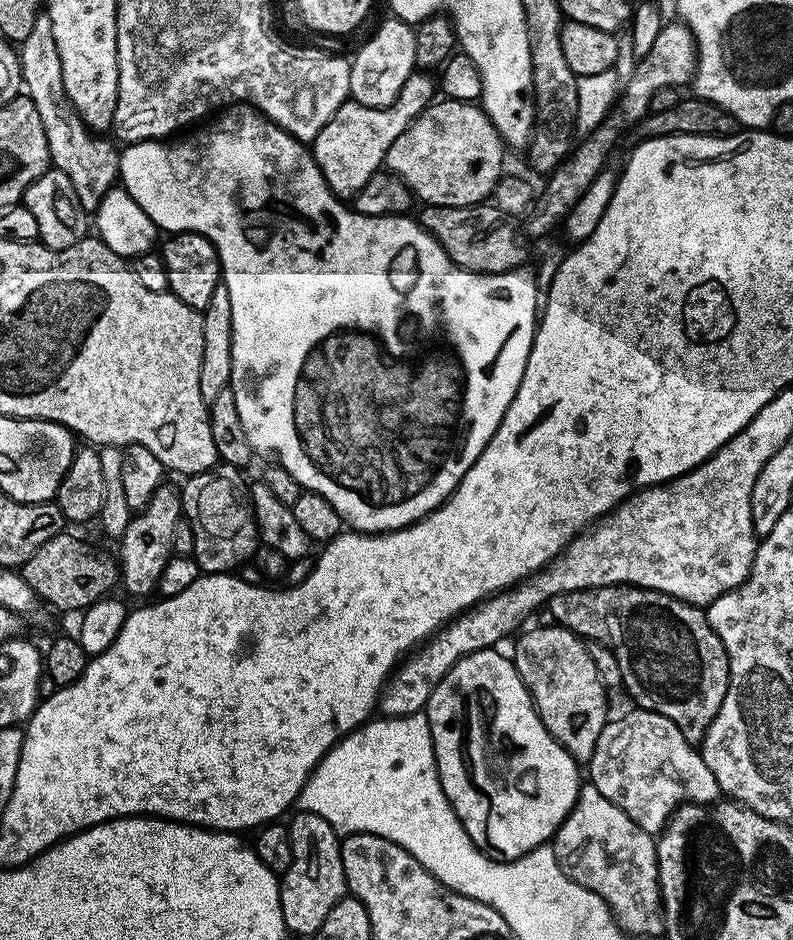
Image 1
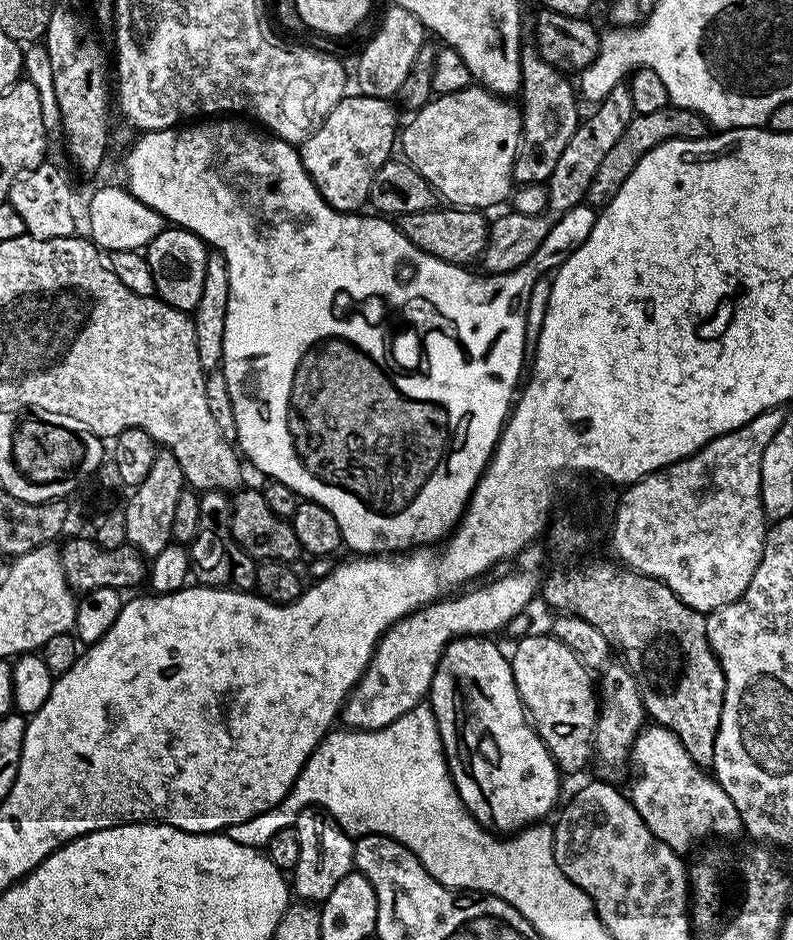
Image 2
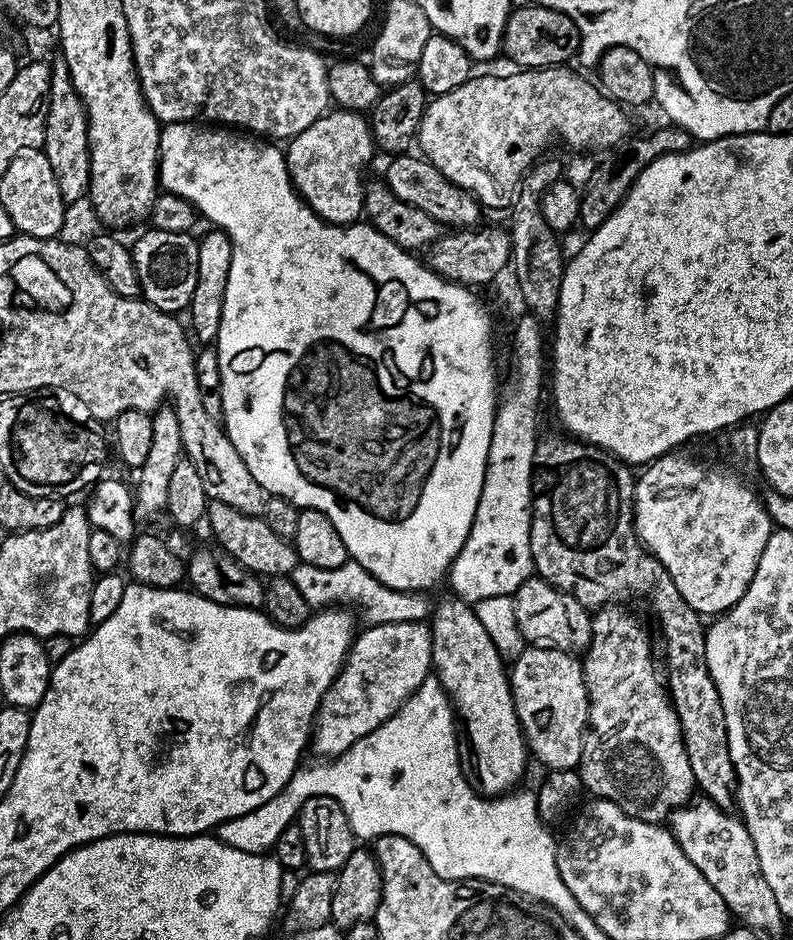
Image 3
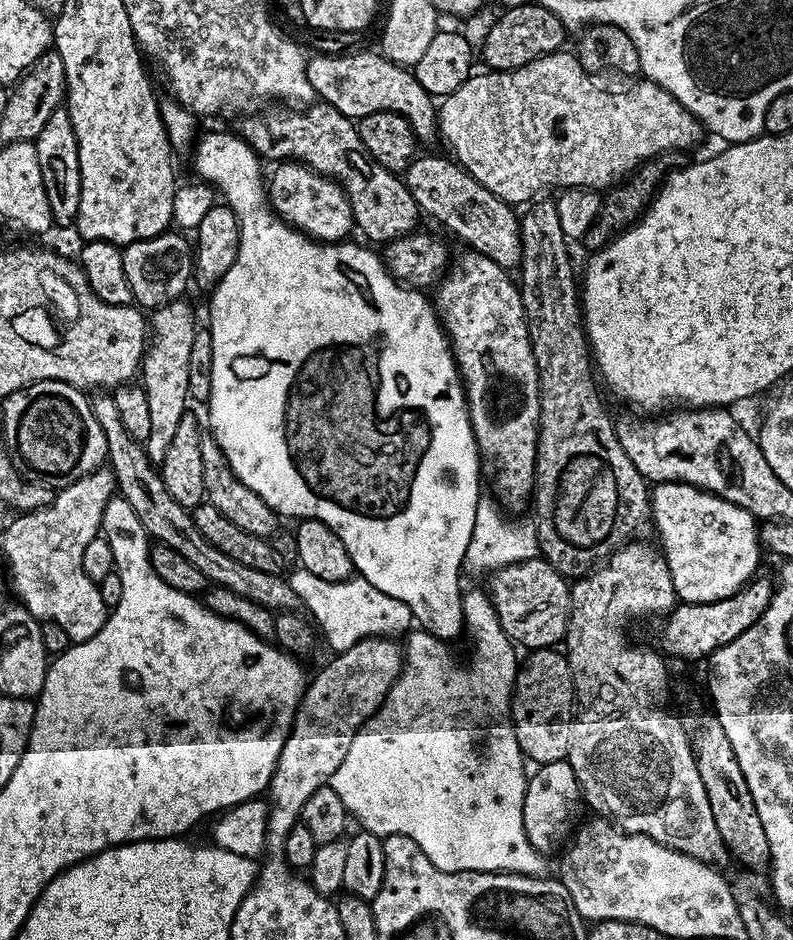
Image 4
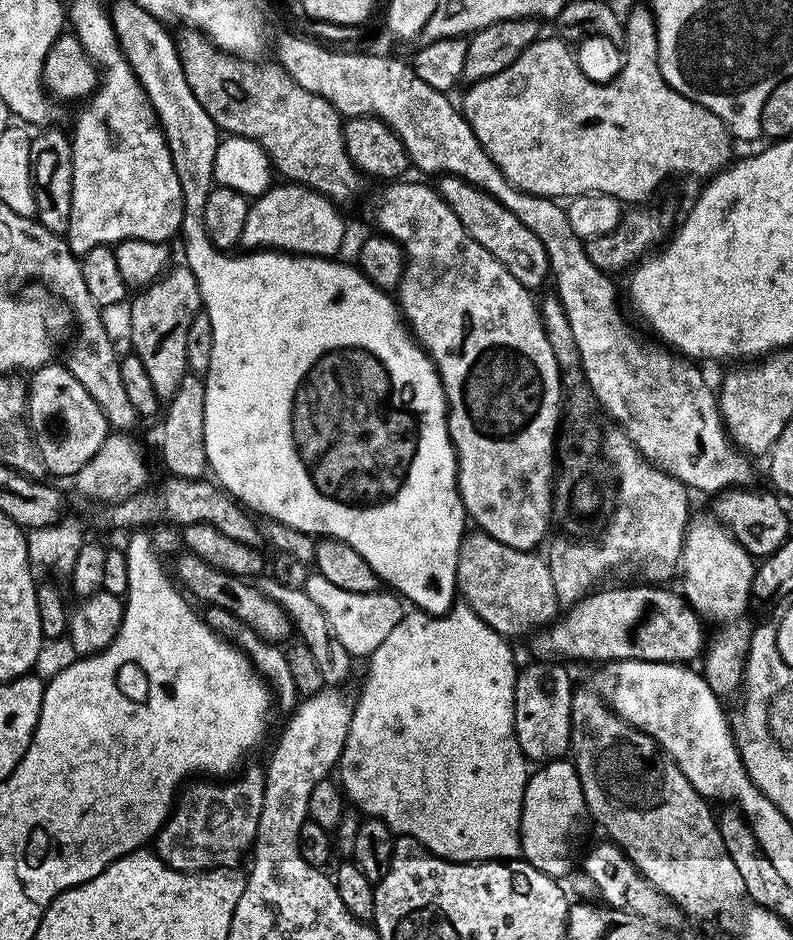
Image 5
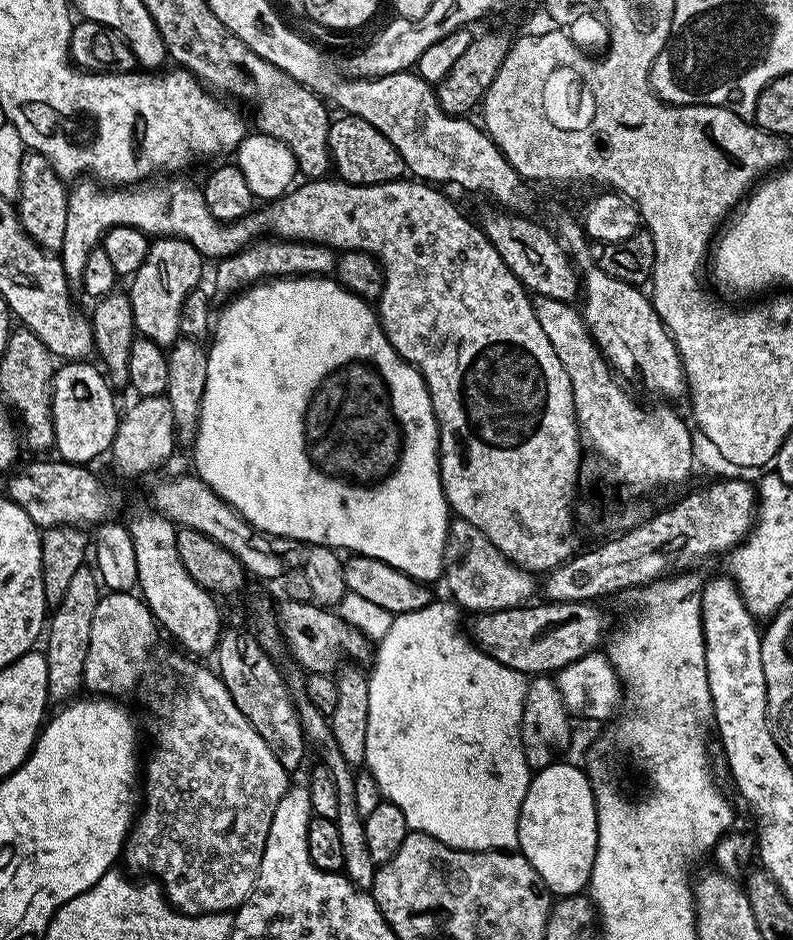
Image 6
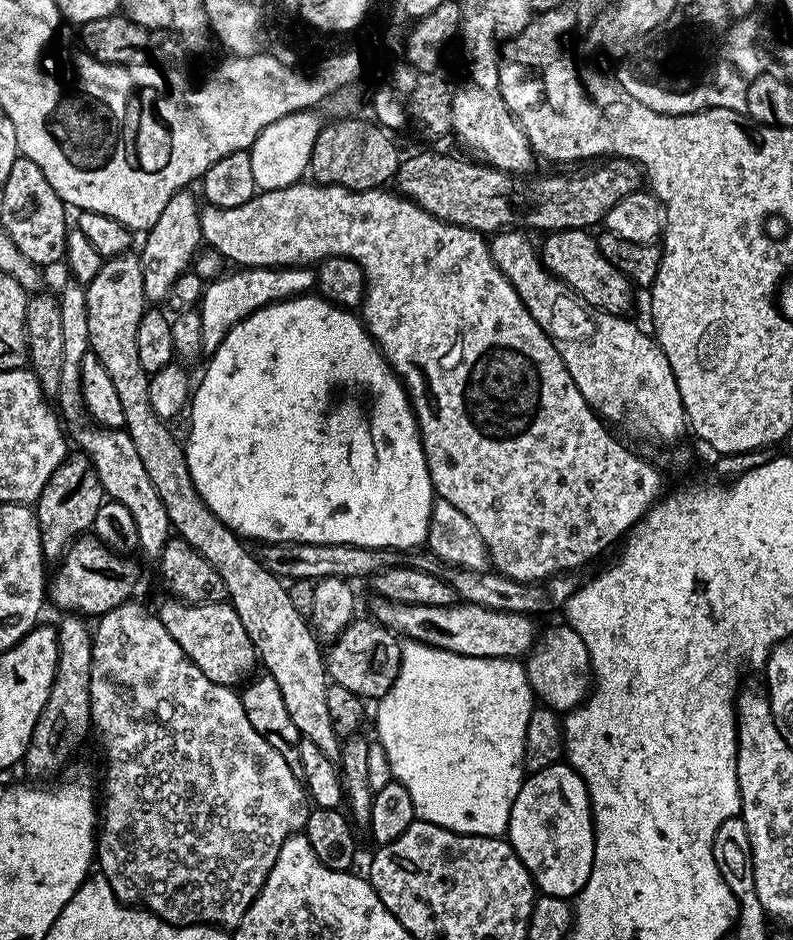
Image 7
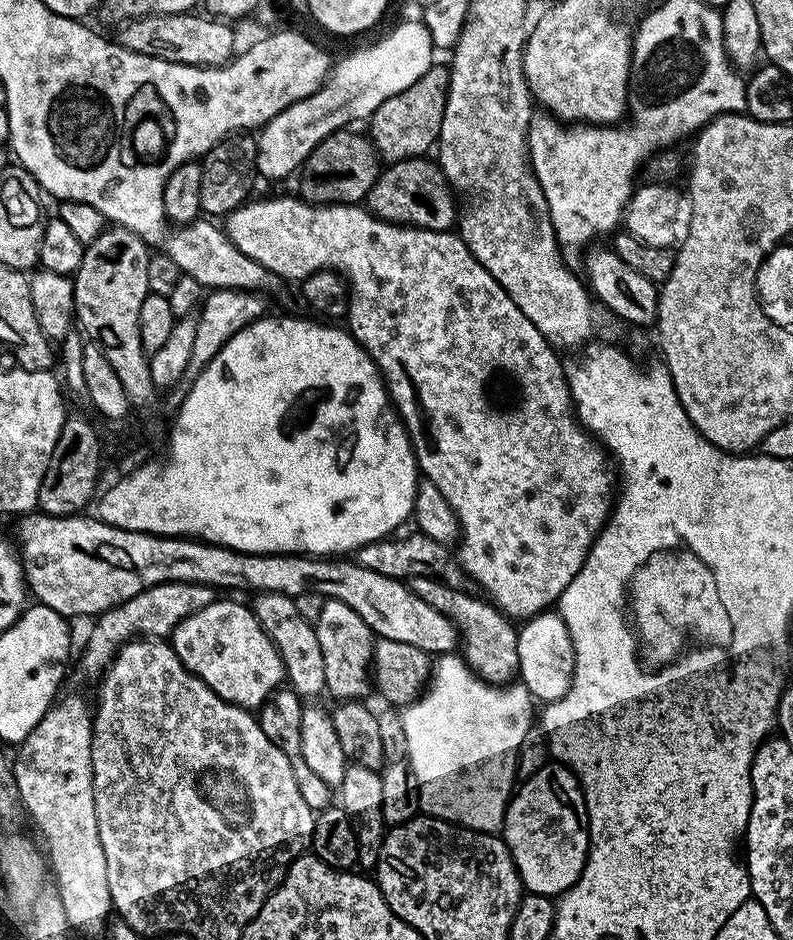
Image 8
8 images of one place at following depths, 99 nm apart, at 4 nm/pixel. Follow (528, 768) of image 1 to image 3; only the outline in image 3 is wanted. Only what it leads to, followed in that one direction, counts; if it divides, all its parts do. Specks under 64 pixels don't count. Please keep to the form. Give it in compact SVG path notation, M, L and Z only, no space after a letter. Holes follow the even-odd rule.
M449 598L431 609L430 627L432 629L432 667L434 675L440 679L440 685L452 702L455 715L458 717L458 754L464 777L470 786L481 796L489 798L503 796L513 791L524 776L524 767L530 764L528 745L524 742L524 732L516 717L516 707L512 701L512 686L506 661L494 646L486 626L478 622L476 609L471 603L459 598Z

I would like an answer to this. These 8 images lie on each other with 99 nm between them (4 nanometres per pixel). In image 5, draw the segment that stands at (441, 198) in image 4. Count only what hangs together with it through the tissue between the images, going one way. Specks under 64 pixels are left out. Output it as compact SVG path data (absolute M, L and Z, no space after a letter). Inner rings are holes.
M457 176L439 177L438 191L450 210L458 214L458 222L466 226L470 238L474 238L478 246L486 246L486 250L490 250L490 254L494 254L494 258L498 258L498 262L502 262L502 266L506 266L506 270L510 270L510 274L514 274L522 286L537 290L543 286L544 279L549 279L548 255L542 242L538 242L538 238L534 238L534 234L530 234L530 230L526 230L526 226L522 226L522 222L518 222L518 218L514 218L514 214L510 214L502 202Z

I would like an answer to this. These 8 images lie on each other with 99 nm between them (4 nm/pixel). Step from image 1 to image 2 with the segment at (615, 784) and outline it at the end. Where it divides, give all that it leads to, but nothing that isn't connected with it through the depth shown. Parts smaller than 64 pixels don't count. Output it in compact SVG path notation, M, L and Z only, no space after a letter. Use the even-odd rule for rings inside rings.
M663 726L645 727L632 743L630 760L633 765L640 764L641 772L641 776L632 784L632 792L630 791L632 805L638 810L642 822L646 822L648 829L662 842L666 842L666 846L678 854L685 854L695 846L696 840L704 840L707 836L741 835L740 815L734 802L730 802L730 794L726 794L718 781L701 765L696 764L690 754L686 754L682 742L670 729Z

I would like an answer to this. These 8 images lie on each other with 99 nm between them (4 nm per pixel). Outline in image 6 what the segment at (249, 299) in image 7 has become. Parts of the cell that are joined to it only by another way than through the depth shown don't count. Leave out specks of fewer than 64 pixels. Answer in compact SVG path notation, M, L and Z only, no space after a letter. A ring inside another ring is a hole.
M260 238L233 256L223 257L216 268L216 288L220 292L236 294L269 278L291 278L293 276L328 276L335 273L337 253L322 245L303 240Z

